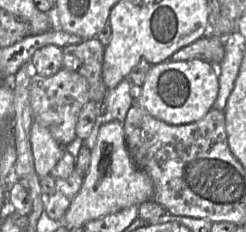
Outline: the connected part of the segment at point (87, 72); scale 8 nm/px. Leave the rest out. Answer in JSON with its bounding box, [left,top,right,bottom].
[63,38,108,103]

